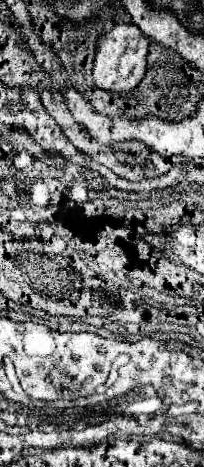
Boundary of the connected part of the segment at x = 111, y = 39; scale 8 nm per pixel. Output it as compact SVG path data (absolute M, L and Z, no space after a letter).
M115 23L115 27L109 33L105 33L97 43L97 55L93 65L95 87L109 91L111 97L133 95L135 87L141 83L147 71L147 51L149 51L149 39L139 31L139 27Z

